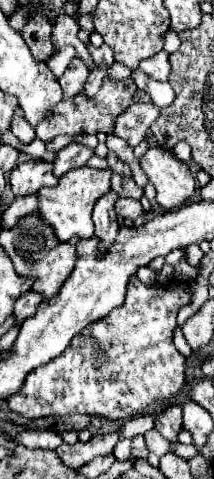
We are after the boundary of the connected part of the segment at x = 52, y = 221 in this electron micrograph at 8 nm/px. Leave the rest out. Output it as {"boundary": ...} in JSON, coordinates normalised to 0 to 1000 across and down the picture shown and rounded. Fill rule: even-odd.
{"boundary":[[[416,347],[350,351],[322,359],[322,367],[276,372],[266,388],[182,397],[182,443],[201,459],[257,480],[266,497],[285,505],[313,505],[322,497],[360,493],[379,501],[407,501],[439,491],[430,441],[444,422],[519,392],[519,355],[444,355]]]}

